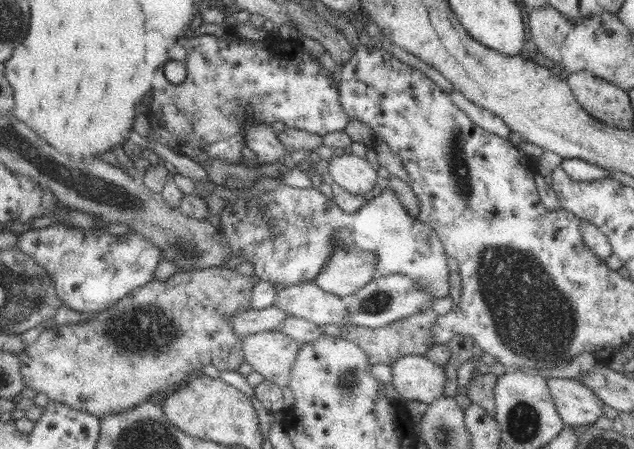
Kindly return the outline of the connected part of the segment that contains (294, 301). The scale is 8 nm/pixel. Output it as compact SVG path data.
M312 281L285 287L277 292L272 305L313 324L336 324L339 327L349 324L345 298L319 288Z

